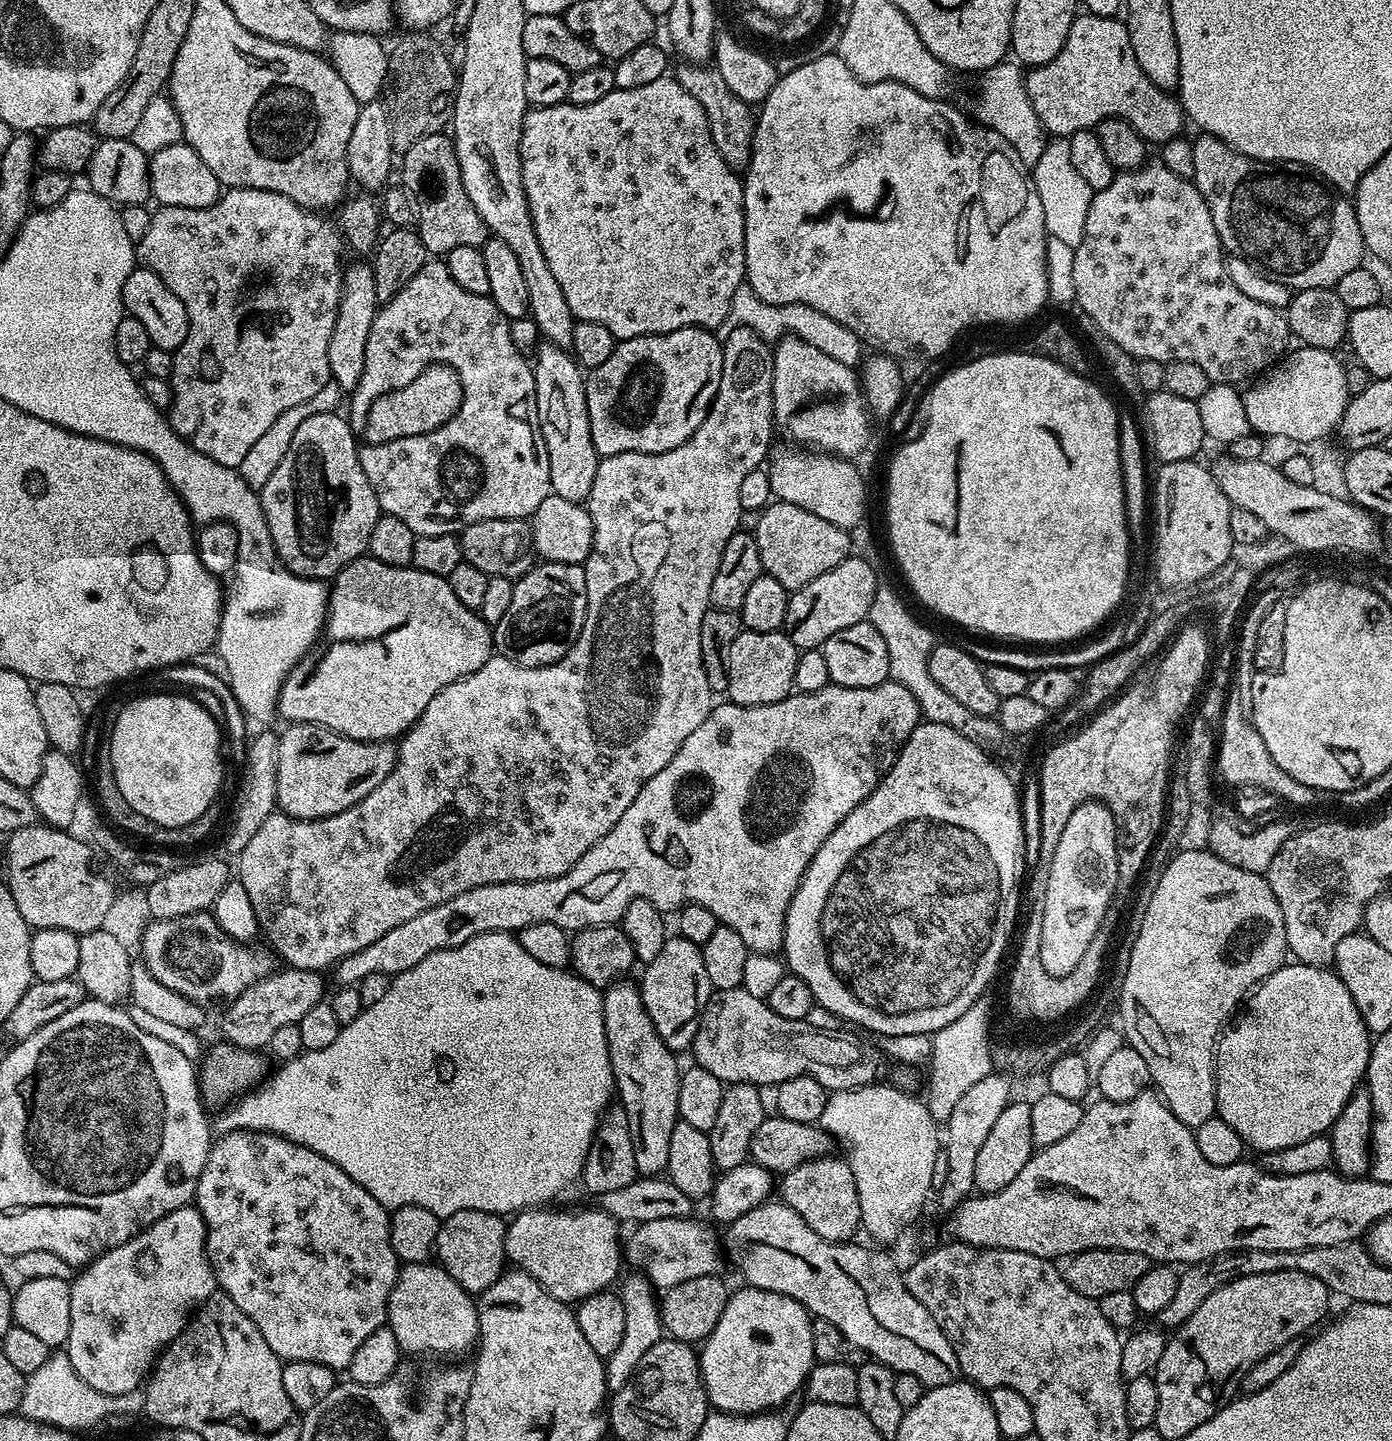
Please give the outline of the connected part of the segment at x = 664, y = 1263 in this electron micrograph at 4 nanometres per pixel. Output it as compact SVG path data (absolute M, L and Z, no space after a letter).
M692 1216L682 1218L654 1218L654 1222L635 1225L631 1229L632 1237L626 1240L626 1260L633 1264L633 1269L647 1276L652 1287L667 1290L690 1278L715 1276L721 1270L722 1244L718 1232L711 1228L711 1223L703 1224Z

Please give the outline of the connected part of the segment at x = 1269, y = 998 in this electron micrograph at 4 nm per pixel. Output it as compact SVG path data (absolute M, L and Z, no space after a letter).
M1285 963L1284 967L1279 968L1256 985L1251 995L1243 1001L1242 1007L1229 1019L1224 1031L1220 1033L1214 1057L1216 1061L1216 1115L1238 1132L1249 1149L1257 1148L1257 1153L1260 1154L1298 1146L1298 1142L1306 1142L1306 1138L1325 1135L1338 1118L1338 1114L1342 1114L1342 1106L1346 1106L1346 1102L1350 1100L1350 1094L1354 1094L1354 1090L1361 1087L1362 1081L1368 1075L1372 1041L1373 1037L1362 1022L1362 1014L1358 1006L1354 1006L1354 998L1350 998L1350 990L1346 990L1346 986L1340 981L1335 971L1315 964Z

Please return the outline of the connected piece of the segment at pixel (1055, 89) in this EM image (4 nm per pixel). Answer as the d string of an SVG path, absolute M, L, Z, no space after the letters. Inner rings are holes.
M1077 15L1066 46L1050 62L1035 65L1024 81L1034 114L1038 114L1045 133L1056 138L1087 132L1115 116L1130 122L1152 146L1165 144L1185 131L1186 117L1179 99L1142 74L1142 66L1134 58L1134 46L1130 46L1128 25L1114 16Z

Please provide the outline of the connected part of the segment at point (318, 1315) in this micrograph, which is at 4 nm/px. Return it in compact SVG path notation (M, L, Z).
M225 1132L213 1143L206 1158L206 1166L202 1166L194 1207L206 1222L208 1261L216 1275L219 1291L226 1293L234 1306L238 1306L238 1310L242 1310L242 1314L246 1314L246 1318L250 1318L250 1322L258 1326L262 1338L266 1338L266 1346L270 1346L270 1350L274 1350L281 1361L318 1362L333 1370L347 1370L354 1358L354 1350L358 1350L358 1346L362 1346L362 1342L370 1338L374 1330L385 1327L390 1290L394 1288L402 1267L401 1261L394 1254L394 1246L390 1246L390 1212L380 1205L374 1194L366 1194L366 1190L358 1186L358 1182L354 1182L354 1178L350 1178L346 1170L334 1166L330 1158L322 1158L322 1154L298 1142L290 1142L276 1132Z

